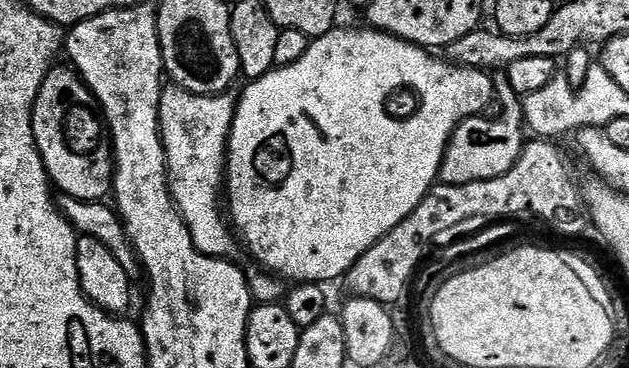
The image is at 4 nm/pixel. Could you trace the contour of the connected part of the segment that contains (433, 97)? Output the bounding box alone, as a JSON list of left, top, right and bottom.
[226,27,494,283]

